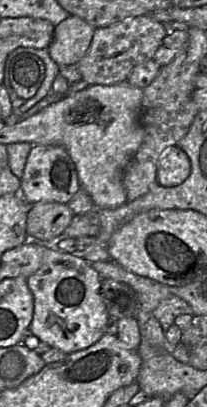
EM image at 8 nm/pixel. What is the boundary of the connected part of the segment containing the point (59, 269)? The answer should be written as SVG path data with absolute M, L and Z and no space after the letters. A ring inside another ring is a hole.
M45 247L42 265L27 279L34 299L31 332L67 355L95 344L104 335L109 318L100 293L101 282L98 272L84 259Z

